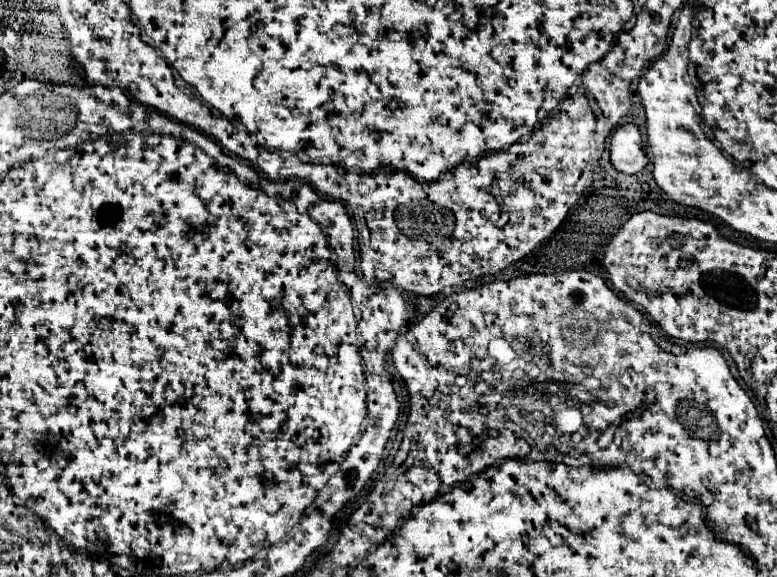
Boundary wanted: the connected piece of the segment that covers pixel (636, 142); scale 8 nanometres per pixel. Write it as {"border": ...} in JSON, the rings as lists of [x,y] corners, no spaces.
{"border":[[[627,123],[621,125],[615,135],[611,137],[611,163],[617,171],[627,173],[627,175],[635,175],[641,169],[645,169],[645,165],[649,163],[649,157],[643,149],[643,137],[637,125]]]}

